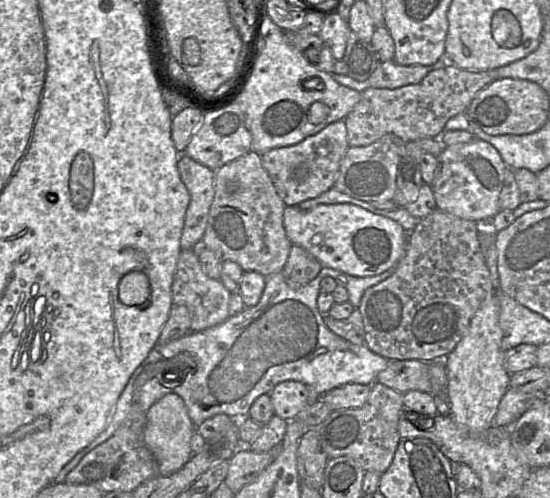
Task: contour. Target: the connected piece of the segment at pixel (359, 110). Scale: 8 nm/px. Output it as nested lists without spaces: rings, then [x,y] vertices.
[[[448,62],[447,65],[443,68],[435,69],[430,71],[423,79],[421,82],[417,84],[411,84],[407,86],[403,86],[400,88],[396,89],[384,89],[384,88],[368,88],[360,93],[360,100],[356,104],[356,106],[353,108],[353,110],[346,116],[344,119],[346,128],[347,128],[347,141],[350,146],[356,146],[356,147],[361,147],[361,146],[368,146],[379,139],[381,139],[383,136],[387,134],[393,134],[396,135],[397,137],[401,138],[405,143],[410,142],[410,141],[417,141],[422,138],[433,138],[439,133],[442,133],[444,130],[444,125],[447,122],[449,118],[452,116],[465,112],[466,109],[468,108],[469,104],[471,103],[471,100],[474,98],[474,96],[485,86],[490,84],[494,79],[491,77],[488,71],[469,71],[469,70],[464,70],[461,68],[458,68],[456,65],[453,63]]]

